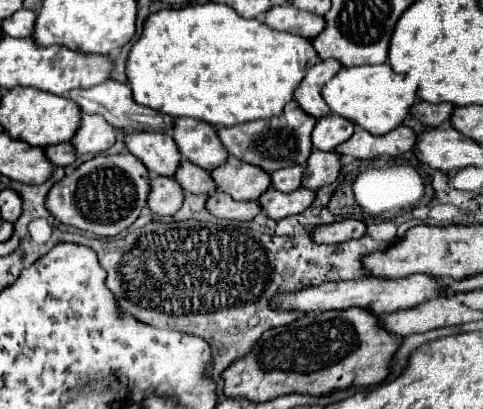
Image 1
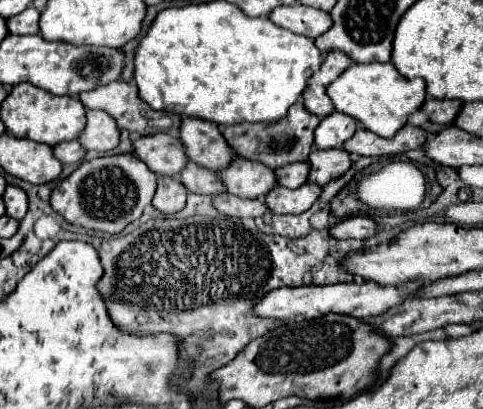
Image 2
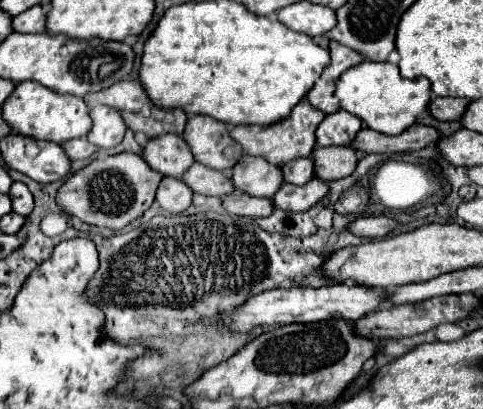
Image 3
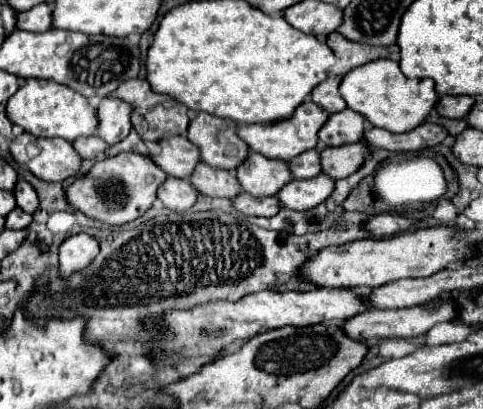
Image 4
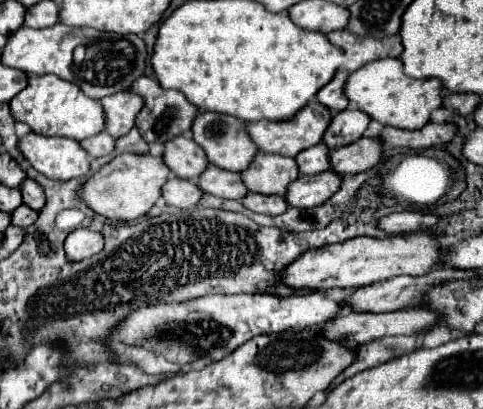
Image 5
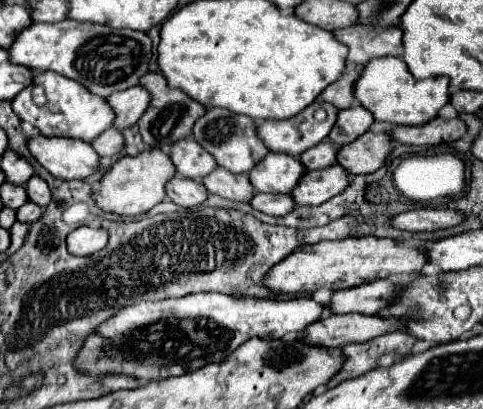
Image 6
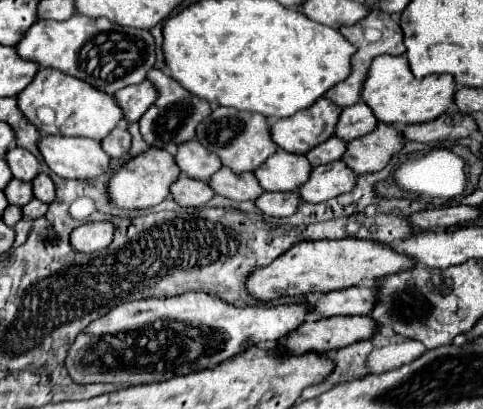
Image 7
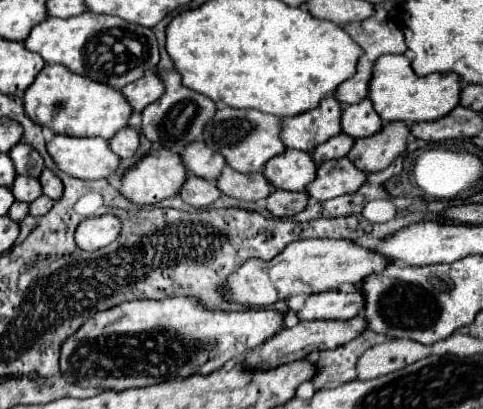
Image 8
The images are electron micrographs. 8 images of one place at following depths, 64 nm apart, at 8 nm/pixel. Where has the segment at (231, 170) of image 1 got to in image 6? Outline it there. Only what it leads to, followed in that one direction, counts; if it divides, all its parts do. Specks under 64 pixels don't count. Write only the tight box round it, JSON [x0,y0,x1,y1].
[250,152,306,194]

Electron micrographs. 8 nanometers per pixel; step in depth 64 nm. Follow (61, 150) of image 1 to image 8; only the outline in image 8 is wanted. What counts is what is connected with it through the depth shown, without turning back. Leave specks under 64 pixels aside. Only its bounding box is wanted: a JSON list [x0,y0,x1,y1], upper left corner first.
[110,126,140,158]

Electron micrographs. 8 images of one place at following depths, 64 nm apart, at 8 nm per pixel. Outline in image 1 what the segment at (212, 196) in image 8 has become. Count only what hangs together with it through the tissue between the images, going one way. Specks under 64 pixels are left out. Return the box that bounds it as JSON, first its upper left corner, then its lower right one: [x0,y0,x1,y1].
[148,176,184,216]

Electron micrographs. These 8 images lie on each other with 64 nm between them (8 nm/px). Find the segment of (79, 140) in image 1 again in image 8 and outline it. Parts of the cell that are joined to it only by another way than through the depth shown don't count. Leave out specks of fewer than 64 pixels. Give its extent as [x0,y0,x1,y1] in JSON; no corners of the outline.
[122,68,164,112]

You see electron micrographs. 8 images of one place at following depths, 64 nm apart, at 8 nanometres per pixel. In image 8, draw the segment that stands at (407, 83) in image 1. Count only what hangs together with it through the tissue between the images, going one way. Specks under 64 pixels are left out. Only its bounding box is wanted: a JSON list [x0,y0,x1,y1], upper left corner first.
[370,56,460,124]

